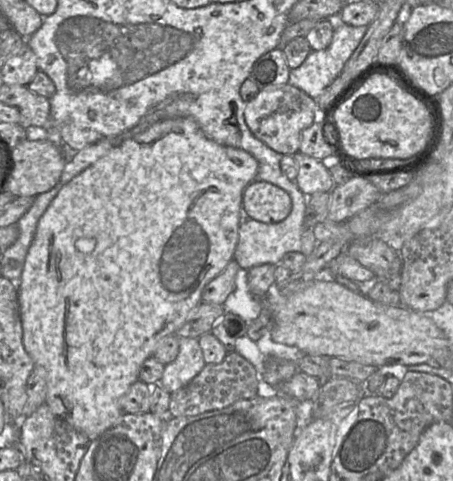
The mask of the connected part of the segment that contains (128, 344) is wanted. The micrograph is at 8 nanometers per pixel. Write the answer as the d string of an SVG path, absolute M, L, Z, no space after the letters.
M188 117L164 119L111 149L71 179L61 188L39 219L21 277L17 282L23 345L35 366L42 366L46 370L45 403L55 415L85 434L90 441L111 428L123 414L129 414L123 413L121 399L129 387L139 380L143 362L153 355L160 340L173 335L184 325L202 302L205 286L234 259L239 227L243 221L243 192L254 181L258 168L258 161L250 153L209 139L195 120Z

